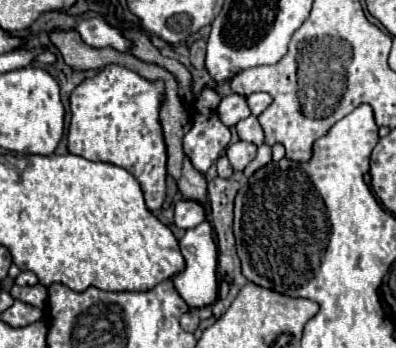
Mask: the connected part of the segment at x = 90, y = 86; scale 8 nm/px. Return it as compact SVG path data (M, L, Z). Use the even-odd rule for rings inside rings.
M110 64L102 68L96 76L86 78L72 90L70 96L72 120L68 128L68 152L78 154L86 160L110 162L126 168L140 182L146 206L150 210L162 208L162 202L166 198L166 144L160 124L162 98L164 98L164 82L150 82L118 64Z

